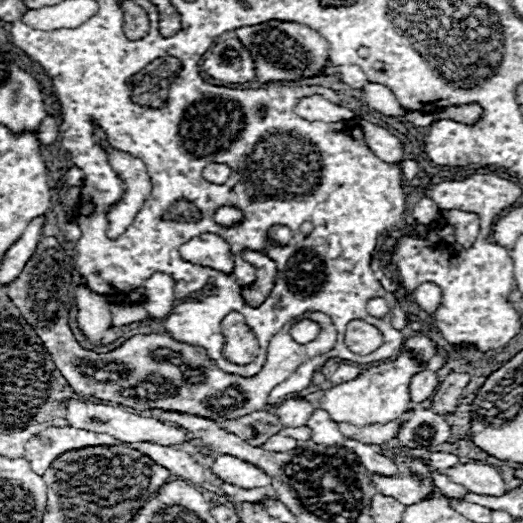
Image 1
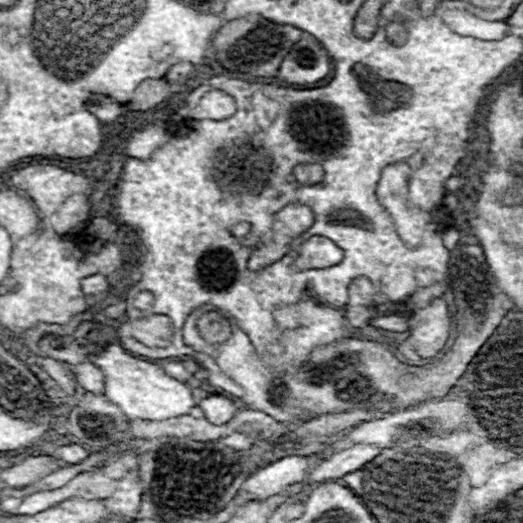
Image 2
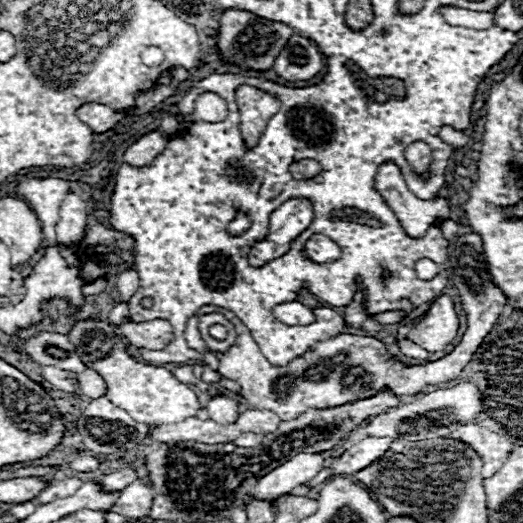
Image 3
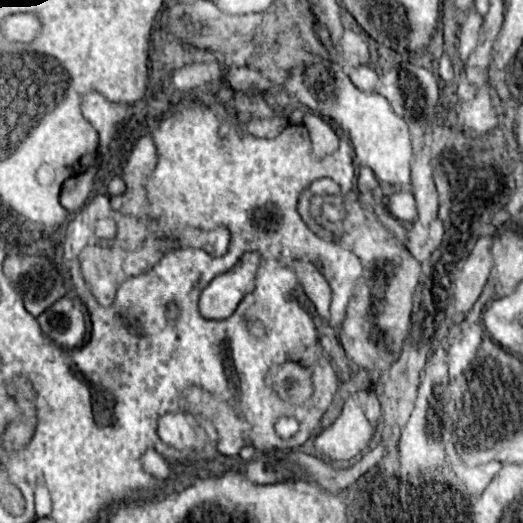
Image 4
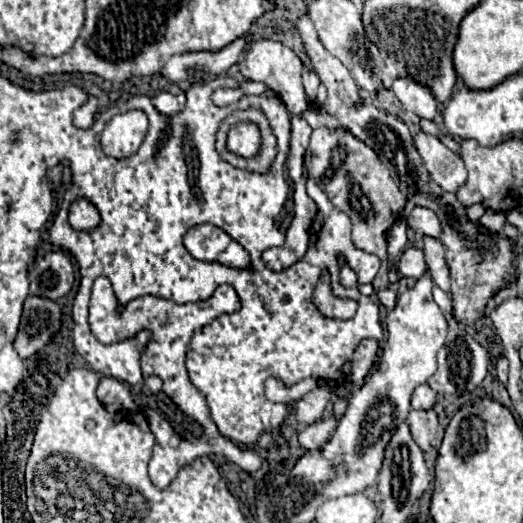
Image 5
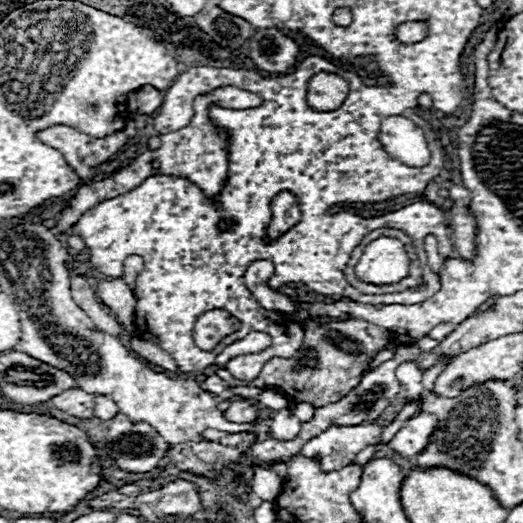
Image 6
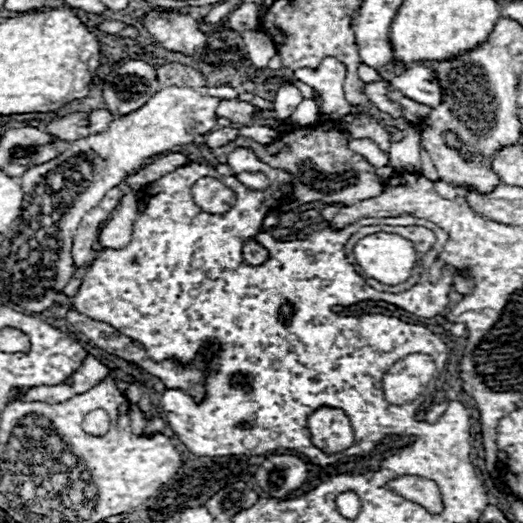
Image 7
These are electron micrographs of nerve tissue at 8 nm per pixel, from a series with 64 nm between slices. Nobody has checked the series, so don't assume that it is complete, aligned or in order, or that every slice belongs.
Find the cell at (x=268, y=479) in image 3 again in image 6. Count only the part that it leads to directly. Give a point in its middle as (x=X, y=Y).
(x=336, y=447)

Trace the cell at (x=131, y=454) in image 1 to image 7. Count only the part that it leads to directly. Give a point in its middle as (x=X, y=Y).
(x=479, y=88)

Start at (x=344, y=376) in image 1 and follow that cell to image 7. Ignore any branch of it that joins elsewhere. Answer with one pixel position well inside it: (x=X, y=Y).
(x=220, y=137)

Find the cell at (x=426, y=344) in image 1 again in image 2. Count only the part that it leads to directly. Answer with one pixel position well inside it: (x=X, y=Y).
(x=139, y=389)

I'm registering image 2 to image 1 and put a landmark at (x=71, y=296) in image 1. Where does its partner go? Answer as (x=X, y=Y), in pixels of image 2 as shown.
(x=449, y=305)

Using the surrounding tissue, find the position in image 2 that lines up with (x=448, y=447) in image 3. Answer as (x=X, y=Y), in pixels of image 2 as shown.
(x=439, y=455)

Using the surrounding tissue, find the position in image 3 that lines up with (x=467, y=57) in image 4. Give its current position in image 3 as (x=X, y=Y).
(x=78, y=487)

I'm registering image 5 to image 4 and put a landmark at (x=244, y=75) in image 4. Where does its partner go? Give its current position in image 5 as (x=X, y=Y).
(x=313, y=441)

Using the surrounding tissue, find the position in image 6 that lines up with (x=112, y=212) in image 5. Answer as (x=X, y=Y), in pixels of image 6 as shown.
(x=326, y=119)

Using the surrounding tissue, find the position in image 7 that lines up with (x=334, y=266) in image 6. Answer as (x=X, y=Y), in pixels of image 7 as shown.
(x=335, y=256)

